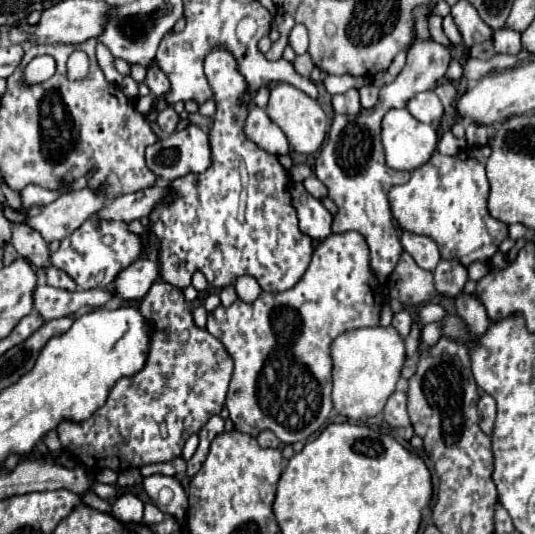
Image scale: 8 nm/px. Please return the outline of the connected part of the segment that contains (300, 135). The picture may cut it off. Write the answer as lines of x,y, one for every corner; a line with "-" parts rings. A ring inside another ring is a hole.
276,83
276,85
272,85
272,93
270,93
270,101
268,101
266,113
286,133
286,137
290,141
290,147
296,153
304,153
304,155
316,153
322,147
322,143
326,139
326,133
330,129
328,117
322,111
322,107
318,105
318,101
312,99
310,95
302,93
300,89
288,85
288,83

